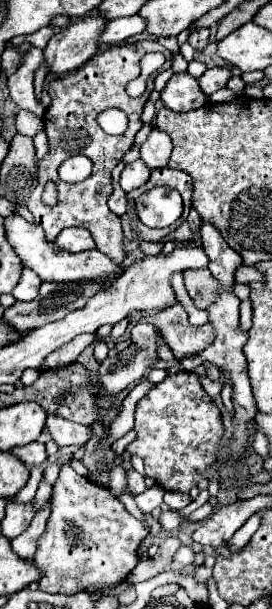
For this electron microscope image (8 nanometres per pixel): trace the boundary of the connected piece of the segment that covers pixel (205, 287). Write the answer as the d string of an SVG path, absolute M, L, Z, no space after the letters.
M207 267L189 269L183 273L183 279L185 279L189 297L193 299L195 307L199 307L199 309L207 309L215 301L217 293L221 289L221 285L217 283L217 279L213 279L213 275Z

